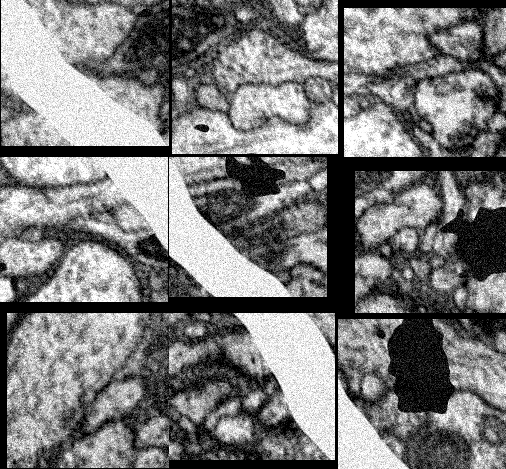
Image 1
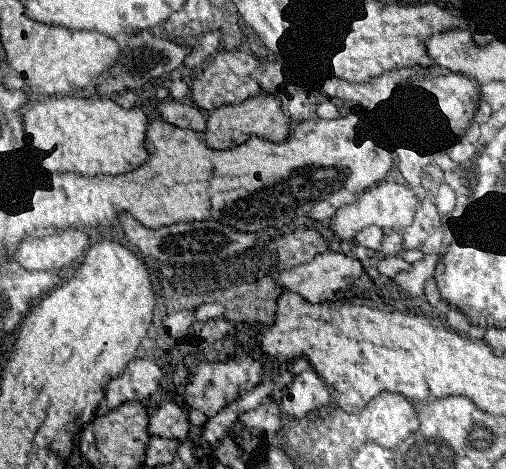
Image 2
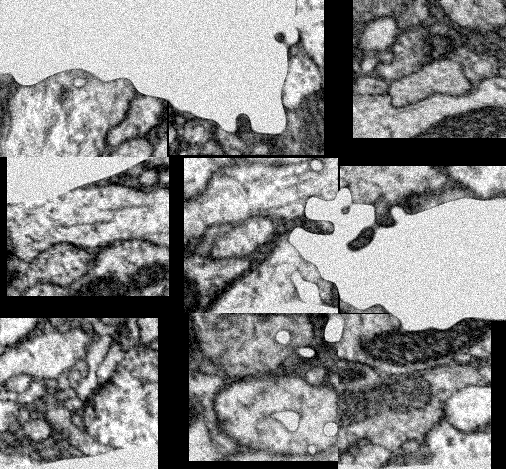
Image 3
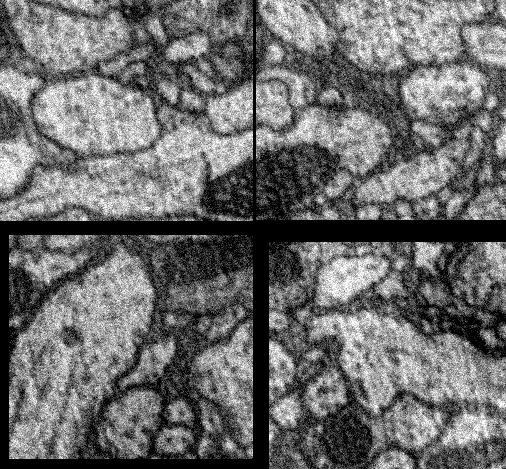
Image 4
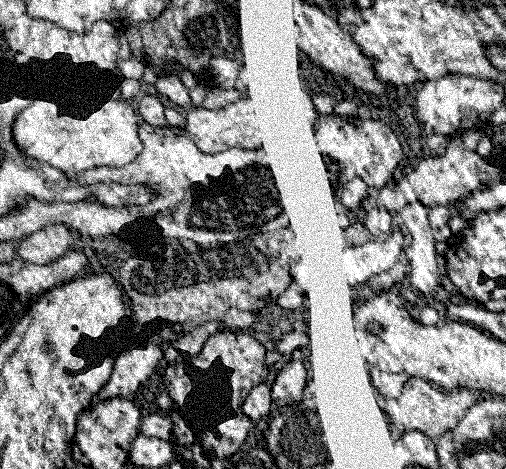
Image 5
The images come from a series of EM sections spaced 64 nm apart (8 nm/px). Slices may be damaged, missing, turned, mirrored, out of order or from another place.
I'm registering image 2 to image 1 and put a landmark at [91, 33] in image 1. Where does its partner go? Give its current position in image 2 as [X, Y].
[69, 62]

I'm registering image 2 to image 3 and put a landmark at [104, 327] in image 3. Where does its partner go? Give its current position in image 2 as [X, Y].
[453, 173]

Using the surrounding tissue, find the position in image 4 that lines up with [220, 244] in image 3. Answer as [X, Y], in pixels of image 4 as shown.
[45, 240]

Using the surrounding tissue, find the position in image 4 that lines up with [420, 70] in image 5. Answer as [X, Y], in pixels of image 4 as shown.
[407, 58]

